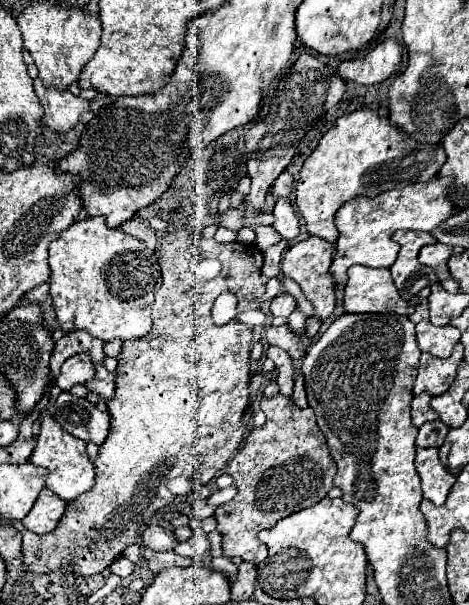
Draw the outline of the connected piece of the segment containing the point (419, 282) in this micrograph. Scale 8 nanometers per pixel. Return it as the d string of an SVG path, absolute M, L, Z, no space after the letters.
M397 231L393 241L401 245L399 257L391 265L391 275L401 297L411 303L427 299L431 285L437 283L437 275L429 267L423 267L417 255L425 243L435 243L437 239L423 231Z

